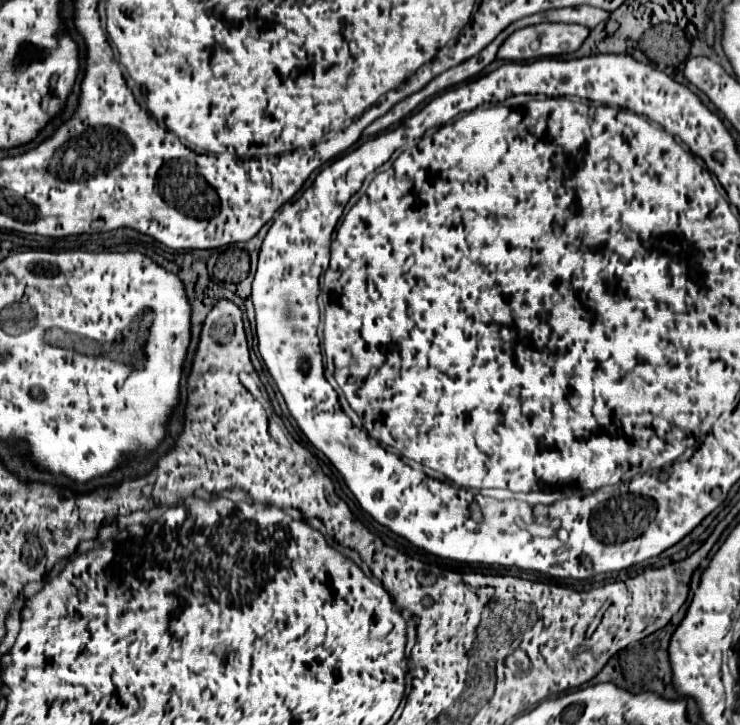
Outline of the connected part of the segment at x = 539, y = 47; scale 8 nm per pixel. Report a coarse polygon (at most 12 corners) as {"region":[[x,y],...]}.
{"region":[[535,24],[513,32],[497,58],[511,62],[575,52],[581,24]]}

